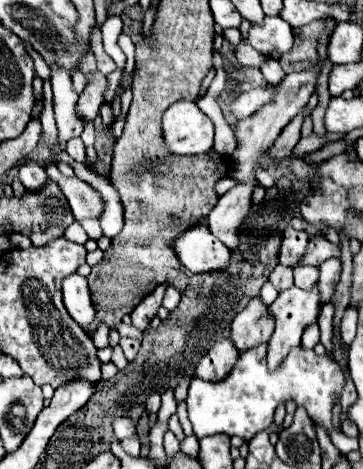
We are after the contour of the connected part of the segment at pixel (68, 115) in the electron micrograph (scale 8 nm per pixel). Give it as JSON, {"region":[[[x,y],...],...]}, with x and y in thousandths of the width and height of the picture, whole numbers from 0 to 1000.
{"region":[[[146,132],[140,141],[140,179],[146,179],[146,235],[163,273],[163,307],[179,316],[179,303],[201,290],[218,290],[240,260],[212,243],[218,200],[201,192],[190,154]]]}

